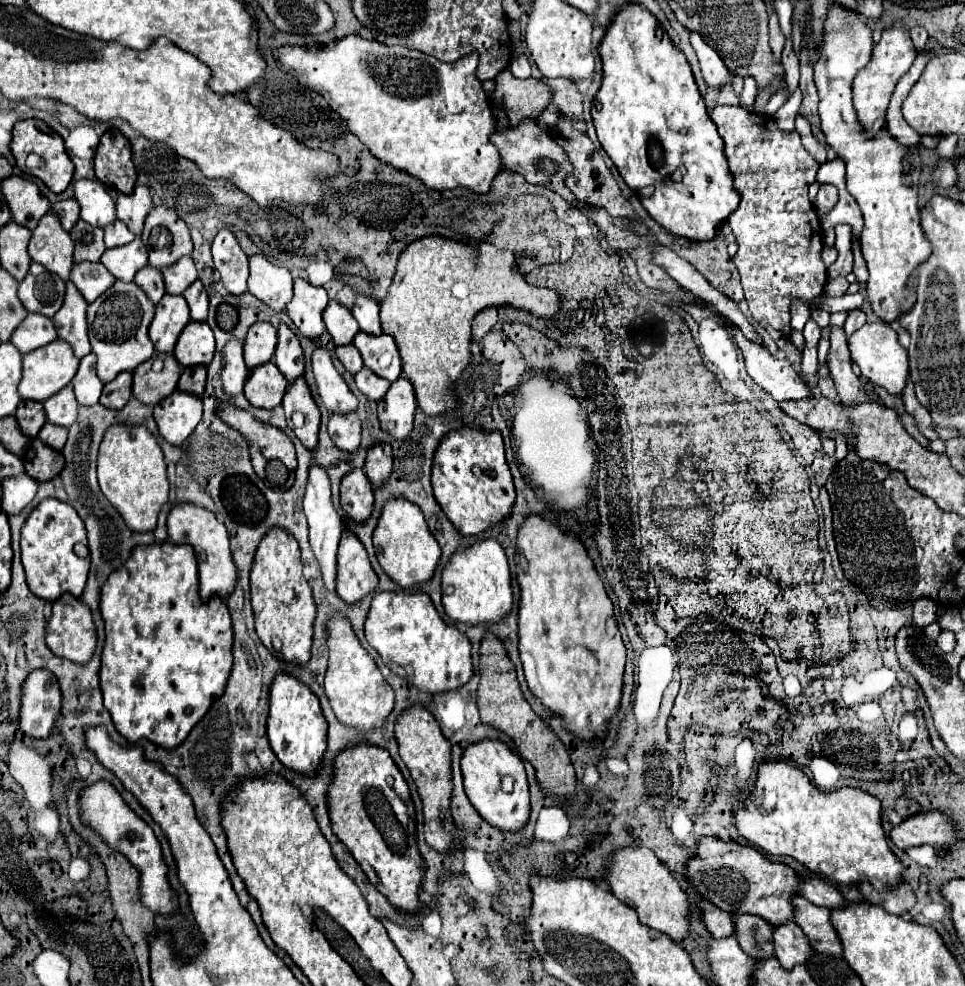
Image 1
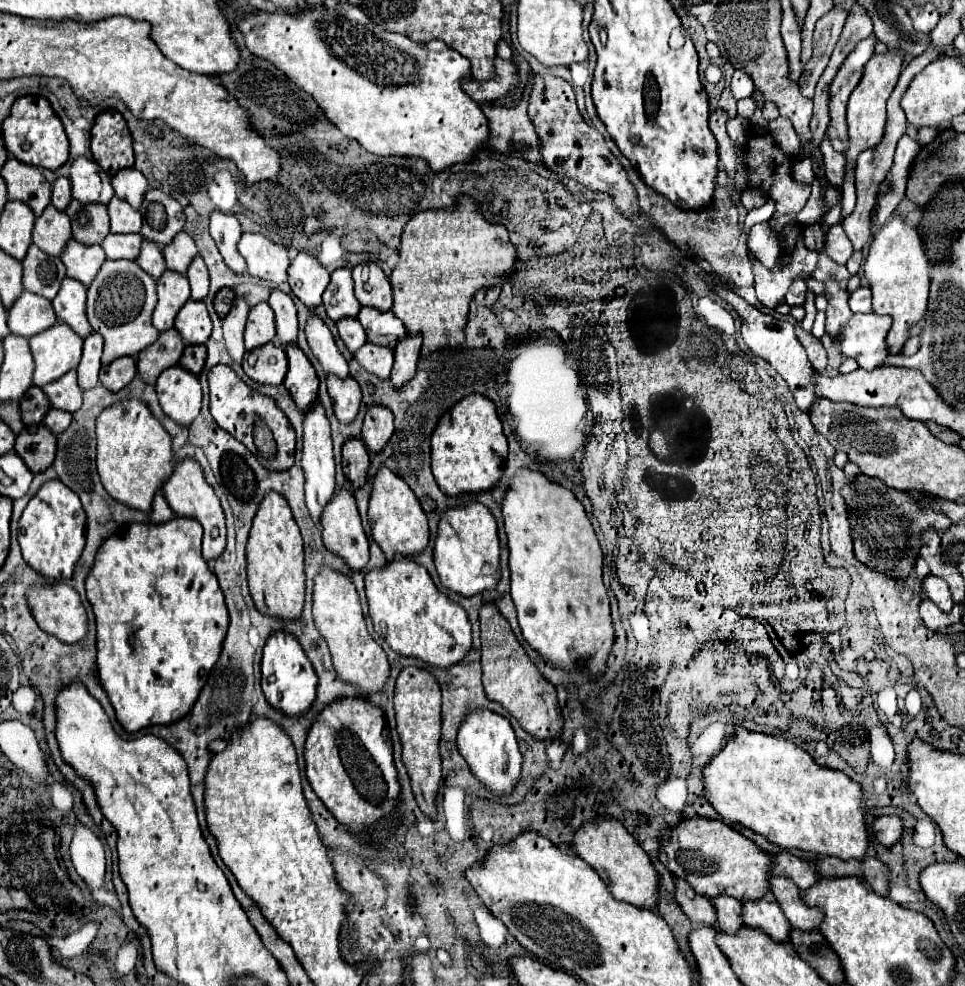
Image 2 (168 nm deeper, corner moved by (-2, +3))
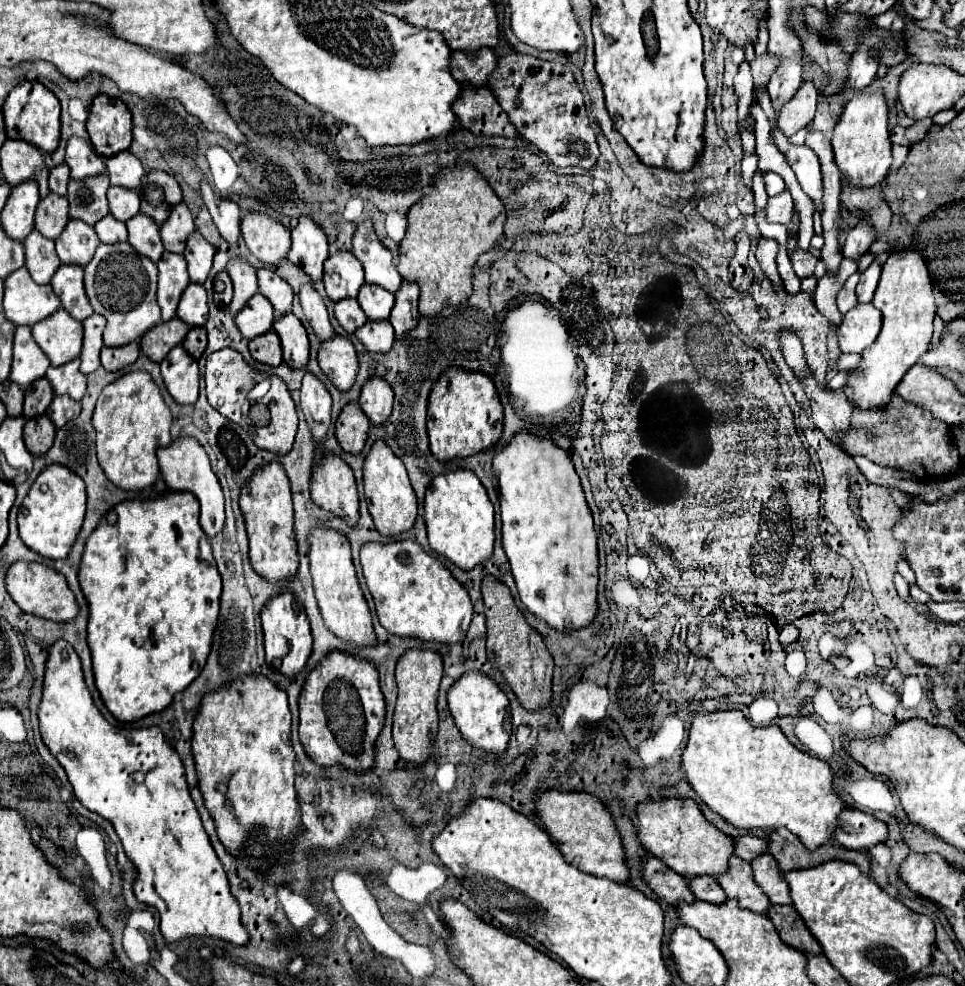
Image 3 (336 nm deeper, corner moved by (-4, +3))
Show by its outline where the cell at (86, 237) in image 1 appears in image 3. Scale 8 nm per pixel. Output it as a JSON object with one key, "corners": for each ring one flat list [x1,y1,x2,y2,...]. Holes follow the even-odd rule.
{"corners":[[95,175,95,179,71,179,67,191,69,217,95,225,109,213,105,197,107,189,109,189,107,175]]}

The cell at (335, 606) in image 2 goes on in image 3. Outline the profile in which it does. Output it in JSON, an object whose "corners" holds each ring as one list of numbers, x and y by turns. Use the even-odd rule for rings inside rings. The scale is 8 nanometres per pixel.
{"corners":[[323,525,315,527,315,531,307,535,307,541,309,541,309,561,311,561,315,597,327,627,353,647,375,645,377,639,371,625,371,613,357,581,357,573,351,561,351,545,347,537,341,531]]}

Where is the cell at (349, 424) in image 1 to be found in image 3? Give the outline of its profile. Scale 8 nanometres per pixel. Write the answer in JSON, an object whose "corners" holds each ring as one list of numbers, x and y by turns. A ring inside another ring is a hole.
{"corners":[[335,333,335,339,321,343,317,353,323,373,341,389,347,391,357,377,357,355,355,347,347,337]]}

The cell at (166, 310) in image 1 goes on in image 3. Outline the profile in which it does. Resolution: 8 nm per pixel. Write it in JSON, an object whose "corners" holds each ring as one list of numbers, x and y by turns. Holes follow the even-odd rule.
{"corners":[[163,251,157,261,159,267,159,287,157,287,157,303,161,307,163,321,169,321,179,305,181,293,191,283,185,267,185,257,175,255,171,251]]}

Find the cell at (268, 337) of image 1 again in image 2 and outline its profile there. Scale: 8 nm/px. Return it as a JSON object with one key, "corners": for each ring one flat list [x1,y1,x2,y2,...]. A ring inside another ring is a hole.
{"corners":[[259,303,249,311,249,321,245,329,245,347,257,349,275,339,275,319,269,303]]}

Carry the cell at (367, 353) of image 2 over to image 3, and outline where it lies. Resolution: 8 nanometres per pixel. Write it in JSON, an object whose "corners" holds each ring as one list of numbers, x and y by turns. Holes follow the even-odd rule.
{"corners":[[371,319,363,327,359,327,359,331,355,331,355,335,373,353,387,353,395,339,395,333,393,333,393,327,389,321,387,323,371,323]]}

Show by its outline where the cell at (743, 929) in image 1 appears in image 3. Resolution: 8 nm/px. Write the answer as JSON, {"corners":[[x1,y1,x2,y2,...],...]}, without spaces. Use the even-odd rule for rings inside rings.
{"corners":[[709,875,689,879,689,889,701,901,709,901,709,903,723,903,725,901,725,891]]}

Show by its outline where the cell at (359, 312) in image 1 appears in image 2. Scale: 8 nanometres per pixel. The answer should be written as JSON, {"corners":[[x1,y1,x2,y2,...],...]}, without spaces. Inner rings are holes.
{"corners":[[367,263,353,269,355,297,363,307,373,307,377,311,389,311,393,303,393,291,389,277,381,271,379,265]]}

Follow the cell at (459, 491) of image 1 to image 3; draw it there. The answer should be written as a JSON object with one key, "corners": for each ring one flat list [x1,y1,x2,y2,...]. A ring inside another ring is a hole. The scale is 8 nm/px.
{"corners":[[449,367,431,389,427,405,427,433,431,441,431,453,439,461,457,457,469,457,489,449,503,429,503,407,499,393,489,375,479,371,463,371]]}

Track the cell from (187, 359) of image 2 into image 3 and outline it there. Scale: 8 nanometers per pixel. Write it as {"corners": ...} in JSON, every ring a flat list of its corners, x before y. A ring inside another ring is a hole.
{"corners":[[191,327,181,345,183,345,195,359,199,359,201,353,205,351,205,347,207,347,207,331,205,331,205,327]]}

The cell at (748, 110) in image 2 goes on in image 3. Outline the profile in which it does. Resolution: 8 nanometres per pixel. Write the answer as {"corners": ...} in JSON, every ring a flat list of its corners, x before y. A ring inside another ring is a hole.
{"corners":[[743,129,741,141,743,141,743,153,753,155,755,153,755,133,753,133,753,129]]}

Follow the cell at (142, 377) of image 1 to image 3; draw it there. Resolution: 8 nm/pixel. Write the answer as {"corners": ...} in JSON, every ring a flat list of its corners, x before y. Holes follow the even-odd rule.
{"corners":[[173,317,167,323,159,323,153,327,153,331,147,331,147,335,143,335,139,343,141,351,153,361,163,361,163,355,167,355,171,347,179,345,185,339,187,331,187,323,183,323,179,317]]}

